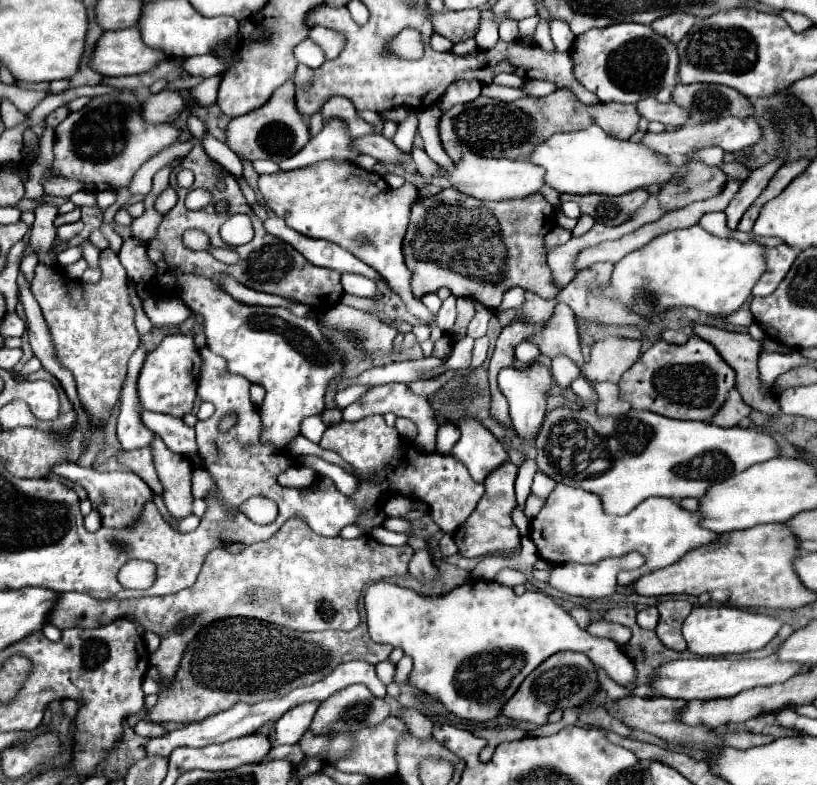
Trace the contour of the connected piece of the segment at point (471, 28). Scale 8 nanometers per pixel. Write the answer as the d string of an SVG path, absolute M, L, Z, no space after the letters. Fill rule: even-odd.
M477 8L473 10L461 10L461 12L449 12L443 10L441 14L433 14L429 10L429 18L433 22L433 30L445 38L449 38L453 44L465 42L467 38L473 38L479 30L481 12Z

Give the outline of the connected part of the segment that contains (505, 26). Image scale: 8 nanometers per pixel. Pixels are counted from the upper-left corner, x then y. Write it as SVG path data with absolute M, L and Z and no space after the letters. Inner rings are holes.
M503 20L499 24L499 38L503 42L515 42L519 40L519 32L517 32L517 22L515 20Z

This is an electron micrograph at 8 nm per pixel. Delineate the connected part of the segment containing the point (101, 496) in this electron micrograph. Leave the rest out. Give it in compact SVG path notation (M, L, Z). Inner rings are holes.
M75 462L55 464L51 468L51 472L61 478L69 478L75 484L81 484L87 490L87 496L93 504L93 510L99 512L101 524L107 528L133 526L141 516L141 508L145 508L147 502L153 502L151 488L133 472L95 472L93 468L81 468Z

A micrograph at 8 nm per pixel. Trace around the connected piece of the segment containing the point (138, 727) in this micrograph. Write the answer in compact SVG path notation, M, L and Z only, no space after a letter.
M147 720L137 722L133 730L135 730L135 734L147 736L147 738L151 738L151 736L165 736L167 734L167 730L161 724L153 724L153 722L147 722Z

